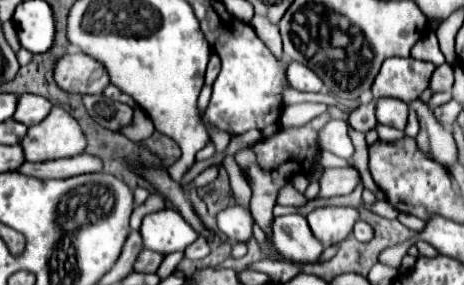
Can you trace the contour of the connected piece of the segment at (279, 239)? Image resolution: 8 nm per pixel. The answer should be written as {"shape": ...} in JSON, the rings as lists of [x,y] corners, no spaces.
{"shape":[[[301,214],[275,218],[273,244],[291,262],[317,262],[323,246],[315,240],[307,220]]]}

